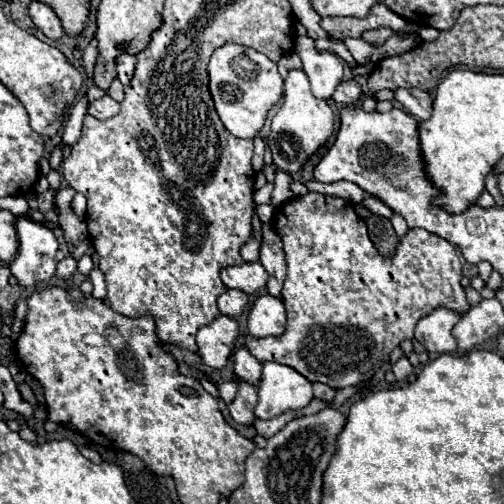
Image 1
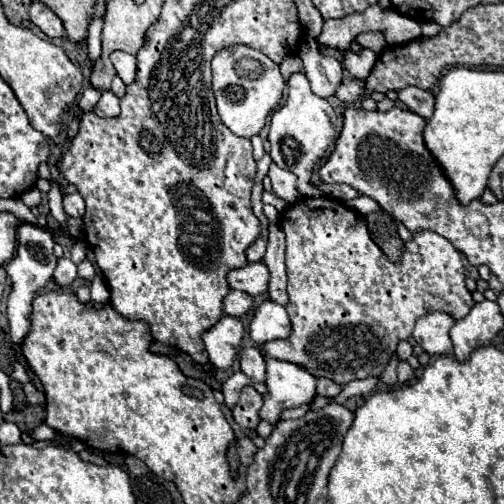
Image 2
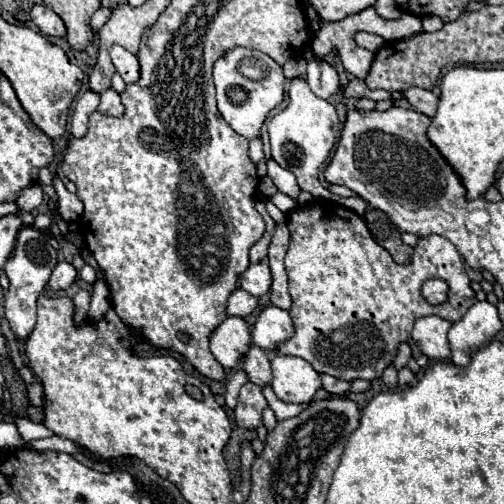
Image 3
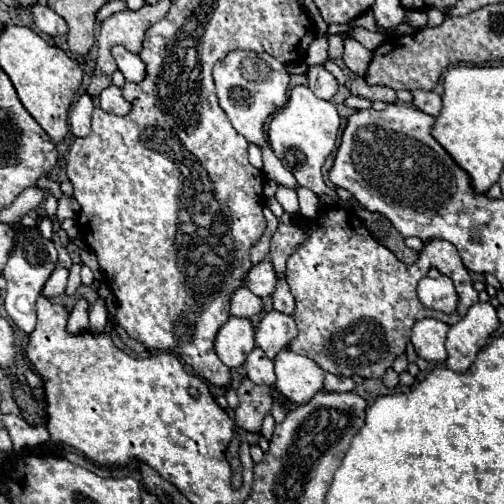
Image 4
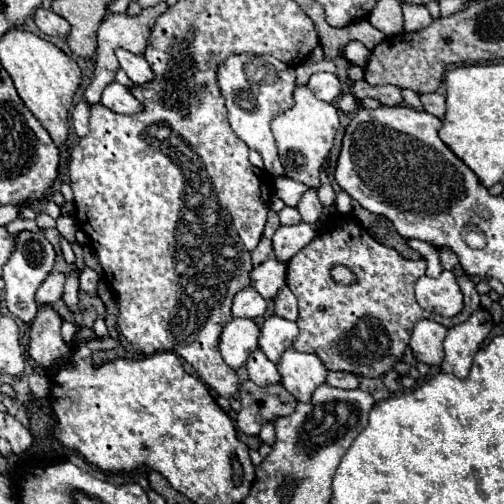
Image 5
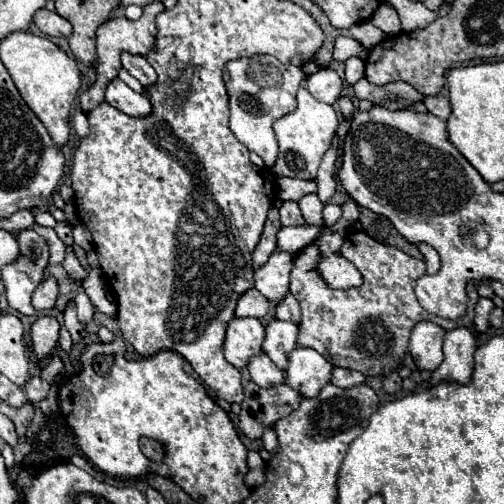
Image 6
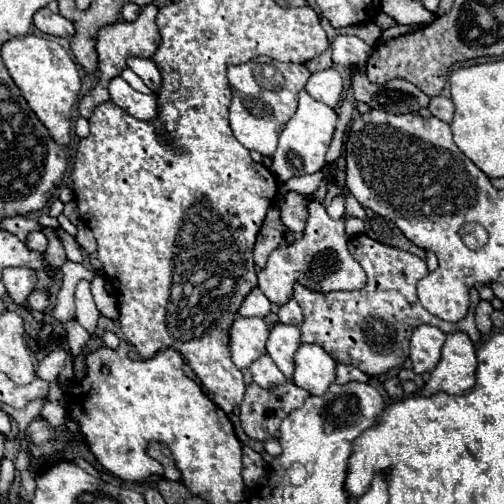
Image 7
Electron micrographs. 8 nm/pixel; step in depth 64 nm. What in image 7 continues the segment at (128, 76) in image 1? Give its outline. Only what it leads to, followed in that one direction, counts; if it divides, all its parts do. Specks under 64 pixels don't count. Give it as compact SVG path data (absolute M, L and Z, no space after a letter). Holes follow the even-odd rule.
M128 56L126 60L128 68L138 74L142 78L142 82L152 90L152 92L158 92L160 88L160 72L156 68L156 64L148 58L136 58L136 56Z

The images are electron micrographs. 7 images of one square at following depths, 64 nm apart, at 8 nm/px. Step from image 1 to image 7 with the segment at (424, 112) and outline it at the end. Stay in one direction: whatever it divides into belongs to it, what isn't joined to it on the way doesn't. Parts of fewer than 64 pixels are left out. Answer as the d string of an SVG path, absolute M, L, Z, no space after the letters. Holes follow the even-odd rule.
M434 96L430 98L430 104L428 104L428 110L432 112L432 116L440 118L442 122L452 122L452 116L454 116L454 104L450 98L444 98L444 96Z

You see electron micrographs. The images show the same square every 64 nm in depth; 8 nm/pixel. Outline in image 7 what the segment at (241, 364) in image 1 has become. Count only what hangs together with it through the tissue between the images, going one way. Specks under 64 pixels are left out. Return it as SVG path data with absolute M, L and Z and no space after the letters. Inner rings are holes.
M268 354L260 356L258 360L252 362L250 366L250 372L252 372L252 378L254 382L260 386L260 388L272 388L272 386L278 386L278 384L284 384L288 378L276 368L276 364L272 362L272 358Z

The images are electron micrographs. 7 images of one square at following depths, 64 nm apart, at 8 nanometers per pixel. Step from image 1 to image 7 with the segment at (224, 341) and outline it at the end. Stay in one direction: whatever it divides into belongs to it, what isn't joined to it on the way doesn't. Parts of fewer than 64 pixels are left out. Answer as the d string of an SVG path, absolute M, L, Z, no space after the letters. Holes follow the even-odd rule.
M236 318L232 328L230 328L230 358L232 362L242 370L248 368L256 358L266 354L266 344L268 340L268 326L262 318Z

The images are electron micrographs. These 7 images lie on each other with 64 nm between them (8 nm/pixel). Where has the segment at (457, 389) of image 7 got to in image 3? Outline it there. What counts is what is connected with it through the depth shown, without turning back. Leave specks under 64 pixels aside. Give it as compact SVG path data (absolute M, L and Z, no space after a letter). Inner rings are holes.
M488 300L476 302L456 324L452 324L448 332L452 362L456 366L468 366L472 354L488 344L502 330L502 320L498 318L498 310Z

